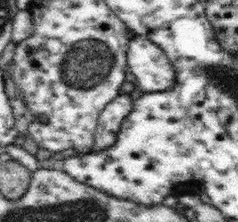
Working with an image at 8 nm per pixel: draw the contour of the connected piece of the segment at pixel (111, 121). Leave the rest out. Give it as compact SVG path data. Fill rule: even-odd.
M120 94L105 106L98 118L93 153L102 152L115 145L123 119L131 112L132 106L133 100L129 94Z

